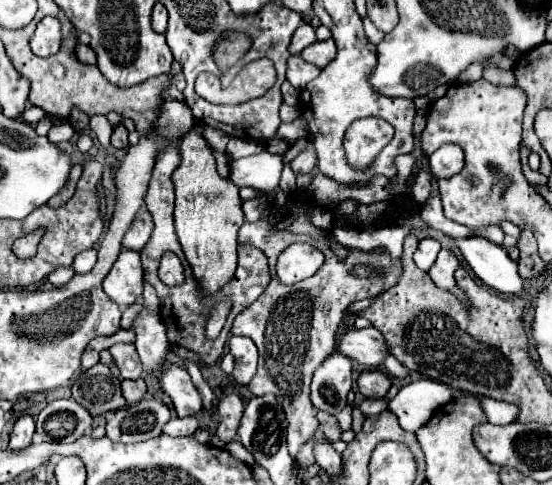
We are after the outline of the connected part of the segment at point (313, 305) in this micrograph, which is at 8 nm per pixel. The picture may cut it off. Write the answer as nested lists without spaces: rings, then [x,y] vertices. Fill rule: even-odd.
[[[265,221],[255,223],[243,223],[239,229],[239,243],[249,243],[265,253],[269,259],[269,275],[271,283],[267,285],[265,293],[247,309],[243,309],[231,327],[231,333],[247,335],[253,339],[253,343],[259,349],[259,371],[249,383],[249,391],[253,395],[265,395],[273,393],[277,395],[277,401],[281,403],[285,417],[289,421],[287,425],[287,449],[289,455],[295,459],[301,445],[307,443],[315,431],[317,431],[317,419],[315,409],[309,399],[309,383],[313,377],[313,371],[325,361],[327,355],[335,351],[335,337],[339,323],[343,319],[343,311],[351,301],[361,301],[367,297],[375,297],[391,287],[397,285],[403,273],[401,257],[391,257],[391,253],[385,247],[377,247],[371,251],[363,251],[357,247],[347,247],[345,259],[339,259],[339,255],[331,249],[329,239],[313,239],[311,235],[297,235],[293,231],[279,231],[271,229]],[[291,243],[311,243],[325,255],[325,265],[315,273],[311,279],[305,279],[297,285],[281,285],[275,277],[275,261],[277,255],[289,247]],[[355,263],[371,263],[385,269],[385,275],[379,279],[357,279],[349,275]]]

